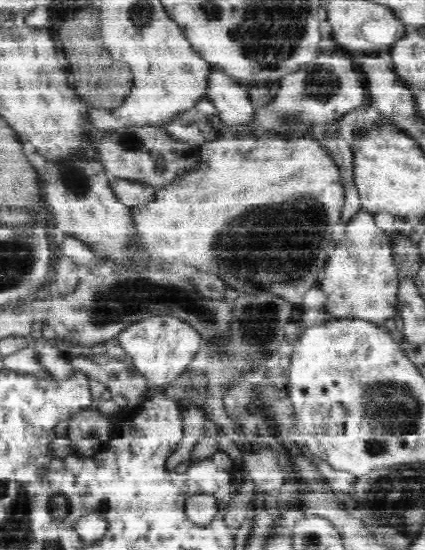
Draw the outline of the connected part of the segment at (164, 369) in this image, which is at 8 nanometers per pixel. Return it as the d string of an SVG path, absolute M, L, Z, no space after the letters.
M151 316L151 318L131 324L126 331L121 332L116 337L127 356L131 356L131 361L141 372L145 372L151 379L151 390L146 390L144 395L149 392L159 391L165 381L173 381L178 374L189 364L191 357L198 351L201 346L202 336L198 329L192 324L184 321L177 316Z

